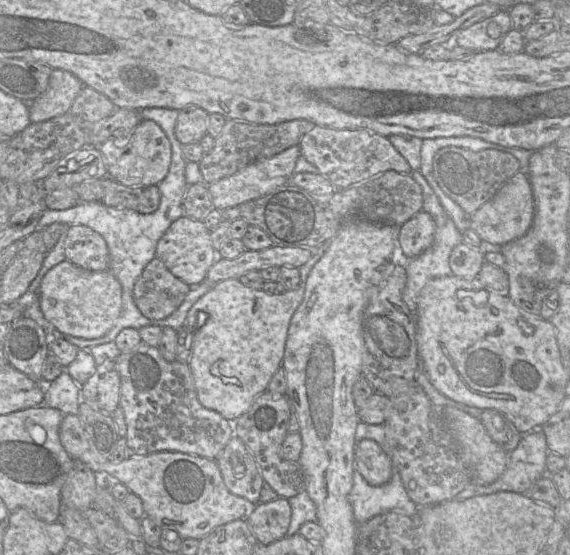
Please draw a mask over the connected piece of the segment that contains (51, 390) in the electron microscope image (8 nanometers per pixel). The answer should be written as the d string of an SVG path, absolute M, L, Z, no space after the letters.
M63 371L50 383L43 381L44 404L64 414L78 415L82 401L80 386L73 377Z

